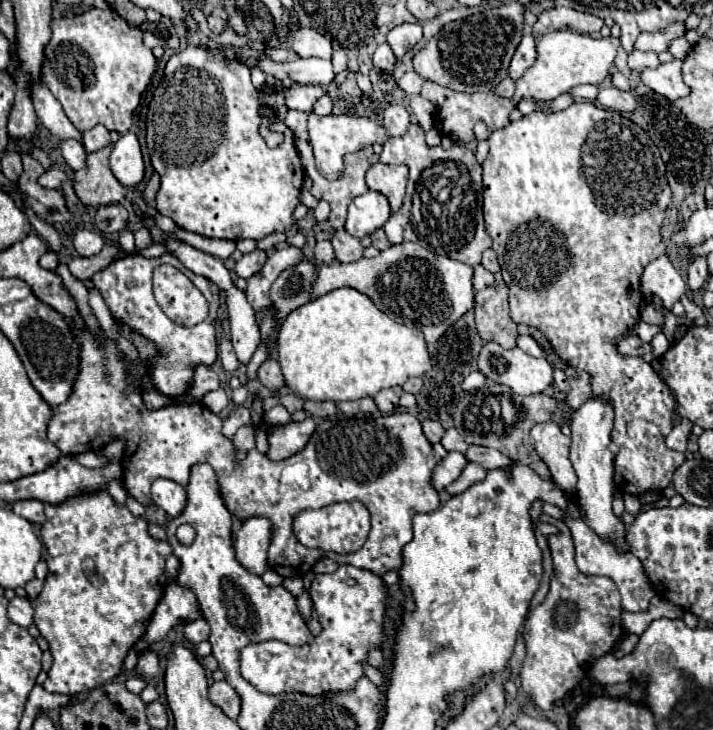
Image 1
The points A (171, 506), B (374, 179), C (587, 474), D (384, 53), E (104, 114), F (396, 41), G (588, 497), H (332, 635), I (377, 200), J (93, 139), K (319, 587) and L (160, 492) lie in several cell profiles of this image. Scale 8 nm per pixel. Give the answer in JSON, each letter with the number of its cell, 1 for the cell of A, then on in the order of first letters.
{"A":1,"B":2,"C":3,"D":4,"E":5,"F":6,"G":3,"H":7,"I":8,"J":9,"K":7,"L":1}

